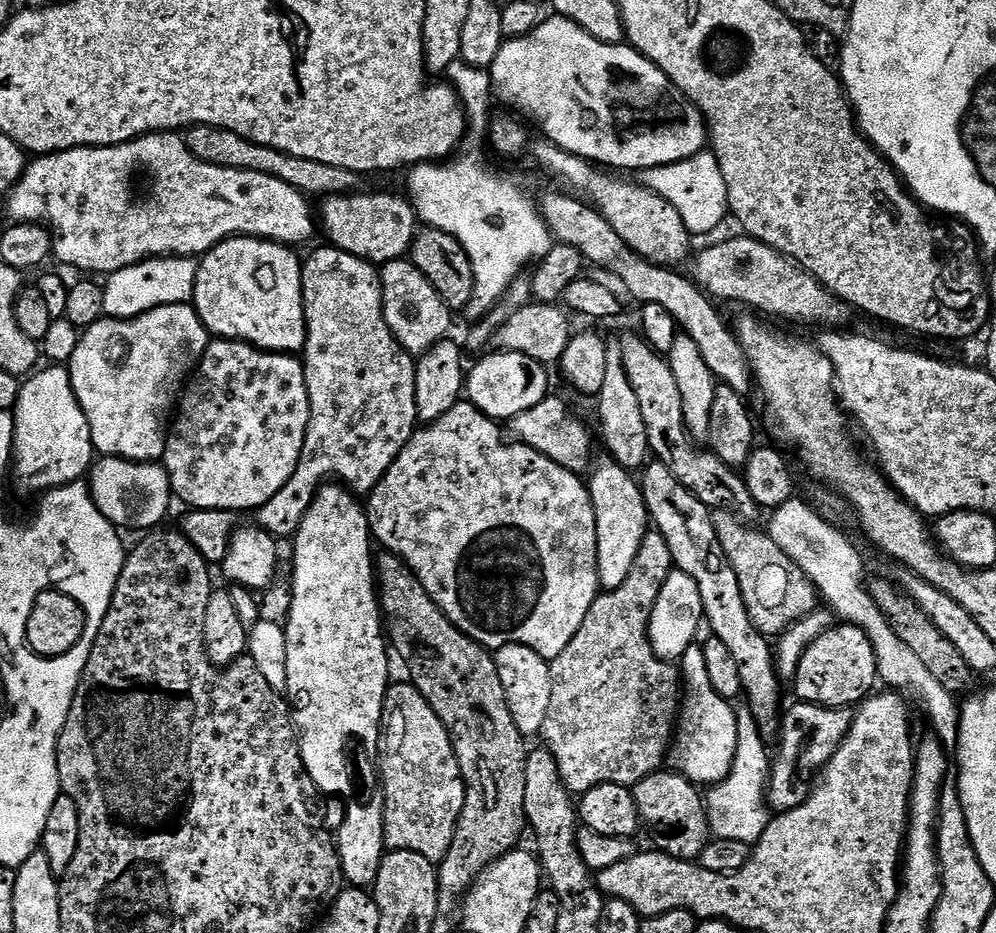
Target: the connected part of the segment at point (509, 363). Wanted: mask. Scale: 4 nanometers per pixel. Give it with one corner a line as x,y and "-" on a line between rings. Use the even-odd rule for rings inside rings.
492,350
476,365
471,365
466,376
466,396
480,412
485,412
491,420
505,422
515,421
523,416
530,406
538,406
549,395
548,372
545,365
527,357
525,353

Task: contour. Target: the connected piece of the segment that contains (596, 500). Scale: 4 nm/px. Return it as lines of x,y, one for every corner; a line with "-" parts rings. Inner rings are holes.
615,462
598,464
591,469
592,480
587,485
598,530
598,578
601,589
611,590
626,582
626,574
630,574
630,566
638,558
642,538
650,531
650,521
644,489
635,479
632,481
633,473

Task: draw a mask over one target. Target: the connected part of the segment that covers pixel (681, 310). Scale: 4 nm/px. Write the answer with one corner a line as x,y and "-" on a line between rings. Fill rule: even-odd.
548,192
538,200
540,215
543,216
553,241
574,246
574,250
578,250
578,254
582,254
589,265
609,268
618,274
626,282
637,305
662,306
662,310
669,312
676,320
677,329
694,340
713,376
736,393
749,395
754,381
748,360
735,333
729,325
726,326
707,293
701,291
687,275
678,276
674,273
677,271
661,264
652,264
630,250
630,246
626,246
626,242
622,242
622,238
614,234
614,228
602,218
596,208
575,195
567,195
559,196
556,192

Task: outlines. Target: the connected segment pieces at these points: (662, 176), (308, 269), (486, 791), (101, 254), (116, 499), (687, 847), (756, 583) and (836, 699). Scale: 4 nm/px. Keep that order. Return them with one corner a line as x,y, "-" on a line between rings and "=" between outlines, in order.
710,150
699,152
686,160
674,162
670,166
645,168
642,176
644,176
642,177
644,187
666,198
666,202
670,202
674,210
678,210
678,218
682,218
684,228
689,235
710,233
729,213
725,179
722,178
721,167
718,166
715,153
=
325,246
318,249
309,260
303,261
300,273
308,335
302,363
310,398
310,422
302,454
290,482
286,482
286,486
282,486
274,498
270,498
254,513
255,523
277,538
295,537
306,510
316,497
316,491
329,477
335,478
353,493
371,494
418,427
414,394
416,360
411,352
396,343
392,331
386,326
384,291
377,265
354,254
346,254
341,248
=
387,550
381,551
375,557
374,571
376,573
376,583
378,585
378,599
380,602
380,610
382,613
383,623
386,625
386,636
390,641
391,647
398,655
404,659
404,664
408,667
410,675
410,683
422,694
422,698
426,698
426,702
430,702
430,706
434,710
434,714
438,714
438,718
442,722
442,726
446,726
446,730
450,734
450,742
454,746
454,754
458,758
458,766
460,773
464,779
464,805
462,806
462,814
456,823
456,833
450,842
450,850
446,850
444,859
438,865
438,879
440,881
440,903
438,912
441,917
448,916
452,911
459,909
462,904
462,898
467,896
469,888
475,884
481,872
488,867
494,860
501,860
507,852
513,851
517,847
516,844
520,840
520,835
526,832
529,827
528,815
526,814
526,802
524,795
526,794
526,762
528,761
528,753
530,751
529,741
518,730
518,726
514,726
514,716
510,714
510,706
506,702
506,690
502,690
502,678
498,678
498,666
496,665
495,655
489,649
483,648
474,638
470,638
458,626
454,626
454,622
450,622
450,618
440,609
438,605
430,598
430,594
422,586
420,579
414,574
414,570
410,570
410,566
400,556
395,556
393,552
=
153,132
129,140
126,144
112,144
109,148
68,148
64,152
49,152
35,157
36,160
27,165
24,175
13,185
7,193
8,216
12,222
36,222
41,218
40,212
44,212
47,227
50,229
52,239
53,257
57,256
64,264
72,268
81,268
81,273
96,274
92,272
104,272
111,274
122,270
131,264
137,264
143,260
150,260
157,256
187,256
199,258
223,240
230,236
259,236
262,240
275,240
278,244
297,246
304,244
315,232
318,232
318,224
314,219
314,208
311,208
309,197
299,192
294,186
274,178
270,174
260,174
254,170
230,170
222,166
214,166
210,162
202,162
184,145
179,135
168,132
=
117,456
97,459
90,469
90,491
98,510
117,529
144,528
152,530
165,523
170,489
168,473
159,463
139,464
137,460
123,460
=
671,770
652,772
632,789
640,821
652,831
655,847
679,860
699,861
710,839
708,810
701,789
=
727,509
712,512
714,532
722,544
723,552
738,577
750,620
760,633
769,638
779,637
789,625
815,611
819,593
806,578
804,571
781,550
771,535
758,532
742,524
735,513
=
840,622
827,628
811,646
805,648
796,667
794,683
796,683
795,699
805,704
820,704
824,708
852,708
859,705
878,684
876,655
870,638
854,624

